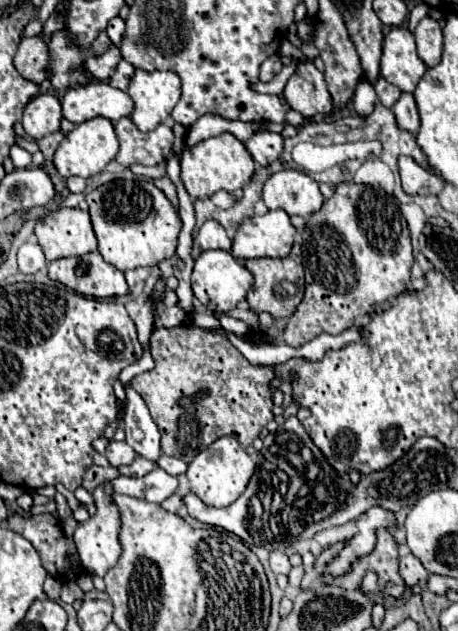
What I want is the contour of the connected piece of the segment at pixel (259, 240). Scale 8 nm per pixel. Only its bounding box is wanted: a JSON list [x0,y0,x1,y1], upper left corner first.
[232,211,296,261]

